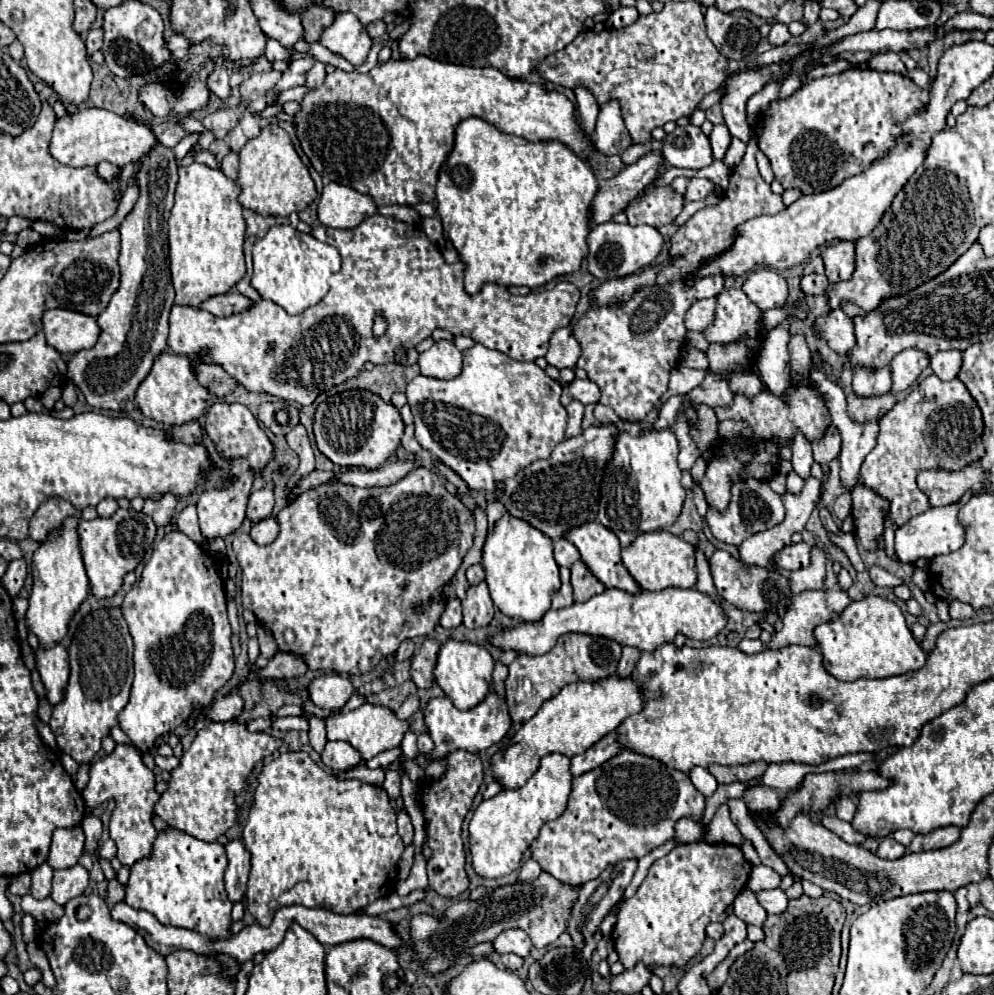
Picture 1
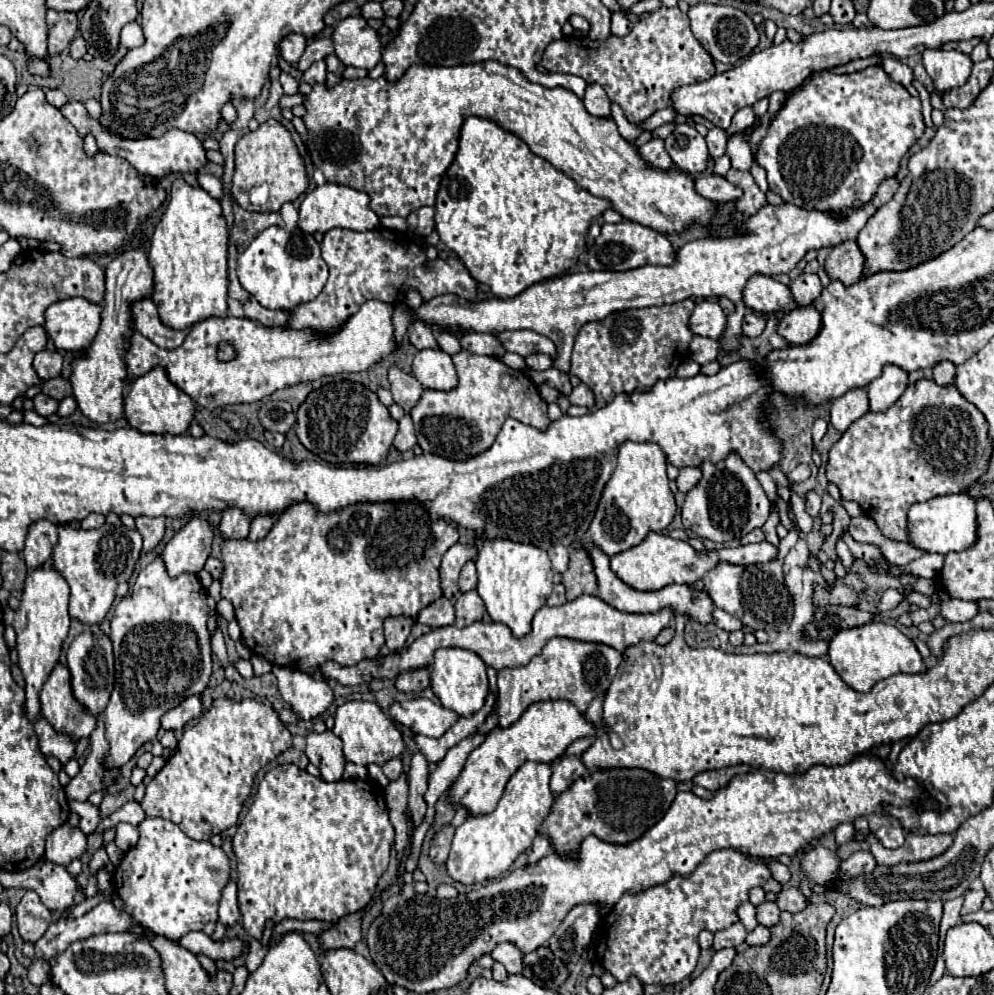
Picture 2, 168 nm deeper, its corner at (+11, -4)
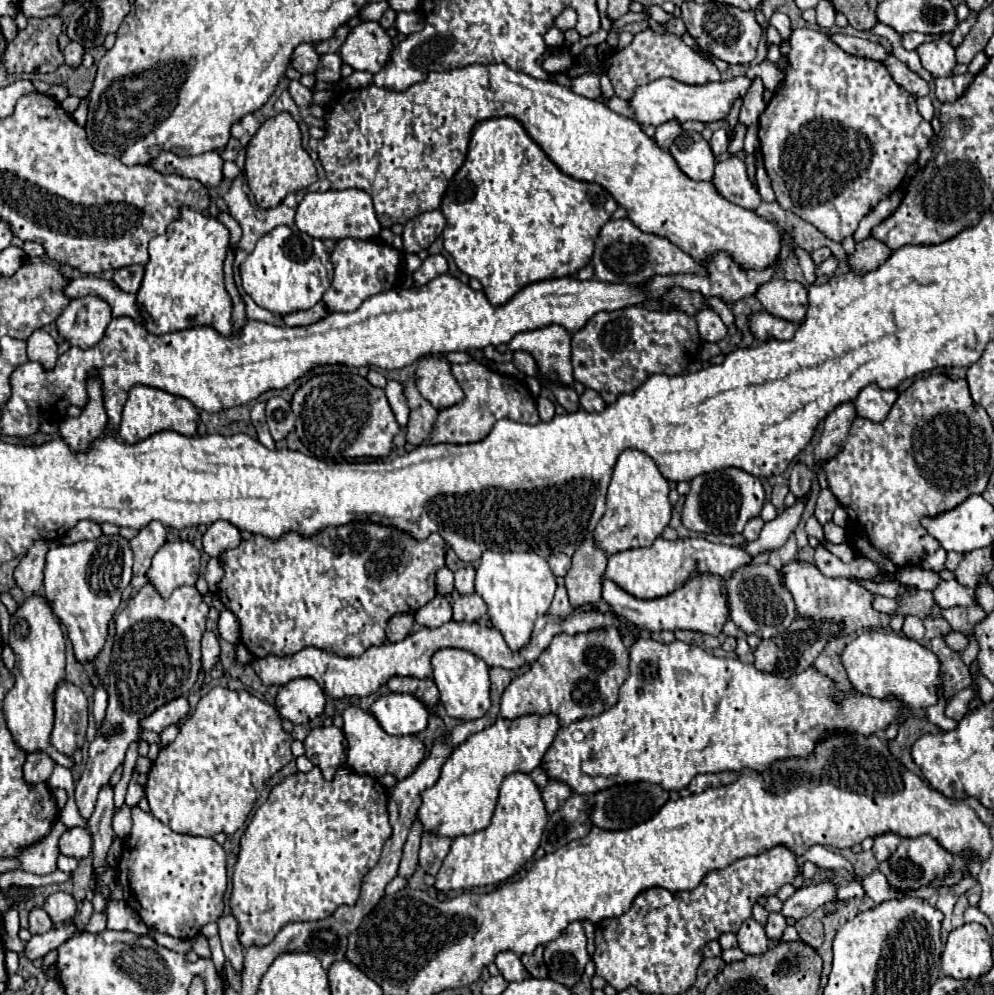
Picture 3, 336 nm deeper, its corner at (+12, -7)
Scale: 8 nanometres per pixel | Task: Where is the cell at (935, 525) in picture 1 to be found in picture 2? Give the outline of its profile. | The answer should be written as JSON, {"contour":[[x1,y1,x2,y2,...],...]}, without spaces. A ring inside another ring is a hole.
{"contour":[[967,493,935,497,925,503,915,503,907,515,907,541,925,549,925,553,949,553,963,551,971,547,977,539,977,521,975,521,975,501]]}

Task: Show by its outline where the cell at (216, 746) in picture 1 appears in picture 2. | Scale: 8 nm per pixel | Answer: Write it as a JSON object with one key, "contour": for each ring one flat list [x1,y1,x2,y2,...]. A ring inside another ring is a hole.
{"contour":[[217,699,213,707,205,711,193,727,185,727,185,733,177,743,175,753,167,759,165,767,147,785,141,807,147,817,163,817,173,821,185,835,189,835,195,841,211,839,213,835,219,835,221,831,235,825,241,805,245,797,251,793,251,785,257,771,289,747,291,733,279,721,273,707,267,707,253,699,245,699,239,703,231,699]]}

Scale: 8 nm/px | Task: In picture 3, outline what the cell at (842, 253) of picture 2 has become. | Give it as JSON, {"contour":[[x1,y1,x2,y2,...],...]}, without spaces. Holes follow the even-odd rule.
{"contour":[[866,238,856,244,856,252,852,256,848,256,848,262,850,262,852,270,868,272,868,270,876,270,882,262,886,262,890,254,892,254,892,250,884,242,880,242,876,238]]}

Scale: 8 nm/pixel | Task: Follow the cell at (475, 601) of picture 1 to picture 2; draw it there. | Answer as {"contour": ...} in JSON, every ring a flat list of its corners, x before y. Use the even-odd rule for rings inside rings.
{"contour":[[467,591,457,597,455,601,455,625,457,627,467,627,475,621,481,621,483,613,485,613,485,603,477,591]]}

